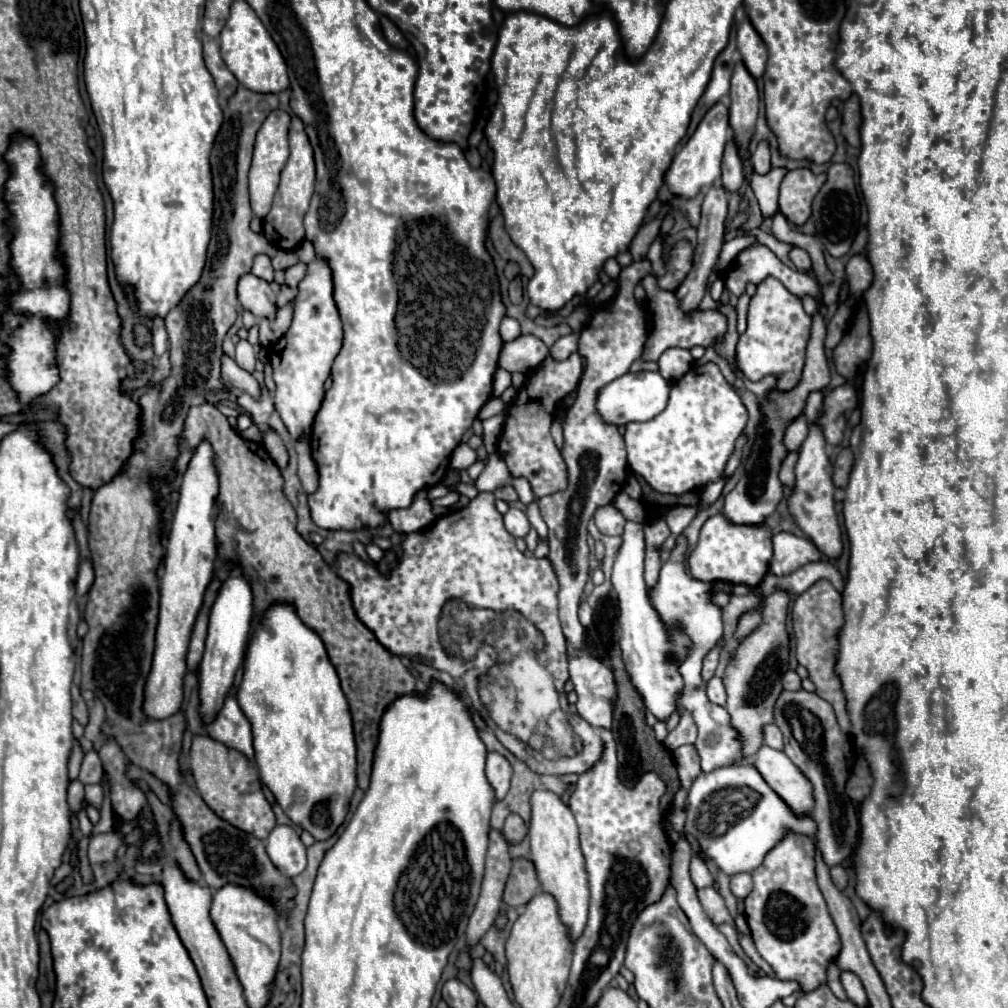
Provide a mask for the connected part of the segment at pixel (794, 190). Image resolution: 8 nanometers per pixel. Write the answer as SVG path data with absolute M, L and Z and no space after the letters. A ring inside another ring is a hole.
M796 168L786 172L780 184L778 206L784 218L794 226L804 226L810 218L810 204L822 186L822 176L810 168Z

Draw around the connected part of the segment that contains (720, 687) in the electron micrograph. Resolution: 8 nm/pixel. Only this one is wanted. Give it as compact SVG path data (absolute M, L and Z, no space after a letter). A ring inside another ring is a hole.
M712 677L708 680L706 693L708 698L710 698L710 702L714 702L718 706L726 704L726 690L724 690L724 684L722 684L720 677Z

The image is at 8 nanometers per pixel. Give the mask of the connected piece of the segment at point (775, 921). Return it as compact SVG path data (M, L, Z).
M788 834L778 842L764 858L764 862L752 872L754 888L744 898L744 916L752 932L758 954L774 968L778 980L794 980L800 984L800 992L812 992L826 984L826 972L832 960L840 954L840 936L826 908L824 896L818 890L814 876L814 844L800 834Z

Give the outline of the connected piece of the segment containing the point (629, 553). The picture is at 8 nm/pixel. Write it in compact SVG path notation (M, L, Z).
M628 520L624 526L622 544L614 562L612 584L618 594L620 646L628 676L634 688L640 692L646 710L660 720L668 720L668 716L676 710L678 692L682 690L682 678L676 668L686 658L690 640L682 632L672 632L672 640L668 642L668 630L648 602L644 584L644 530L638 522Z

